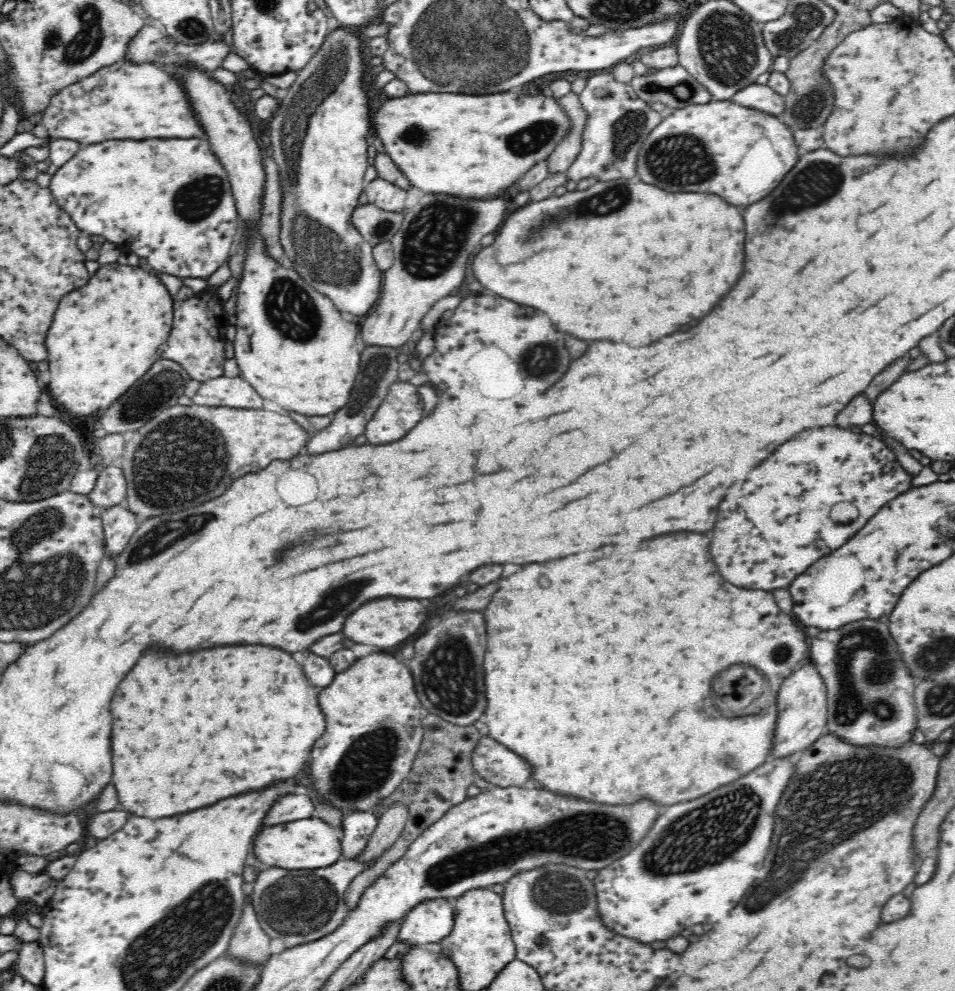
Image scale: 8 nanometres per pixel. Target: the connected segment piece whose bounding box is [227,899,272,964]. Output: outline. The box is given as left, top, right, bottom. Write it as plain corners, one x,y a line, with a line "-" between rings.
249,899
246,900
242,916
230,939
227,952
238,960
266,963
271,957
270,937
263,929
257,910

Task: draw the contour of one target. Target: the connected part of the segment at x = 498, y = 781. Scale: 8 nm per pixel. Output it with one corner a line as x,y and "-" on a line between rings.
481,735
472,747
470,762
474,772
497,787
524,787
530,783
530,763
489,736

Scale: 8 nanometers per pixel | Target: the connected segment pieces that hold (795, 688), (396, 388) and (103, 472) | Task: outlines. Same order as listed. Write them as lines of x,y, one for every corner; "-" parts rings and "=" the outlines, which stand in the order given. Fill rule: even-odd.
810,661
800,665
798,670
782,681
777,700
778,720
770,758
782,758
782,756
790,756
794,752
807,749
825,733
828,722
826,683
=
408,381
390,385
386,398
366,425
370,444
390,444
406,436
422,420
422,399
418,387
=
112,465
100,468
93,489
87,494
87,497
101,510
125,504
127,482
123,470

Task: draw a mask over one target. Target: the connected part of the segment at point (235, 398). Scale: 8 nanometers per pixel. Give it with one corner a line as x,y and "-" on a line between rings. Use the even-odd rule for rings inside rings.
226,375
200,383
200,388
192,398
192,403
205,407
228,407
235,409
262,409
264,398
241,376
228,378

